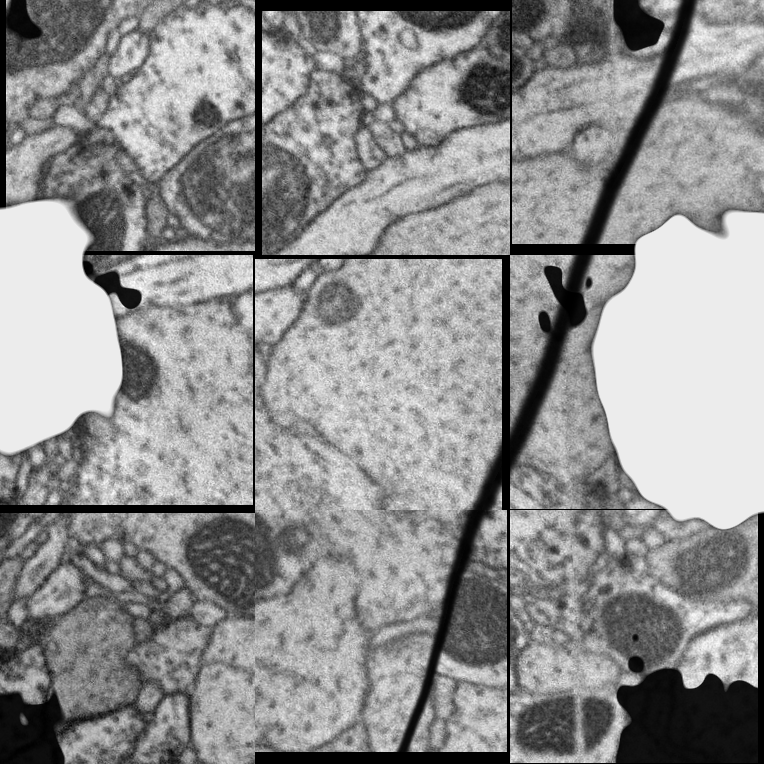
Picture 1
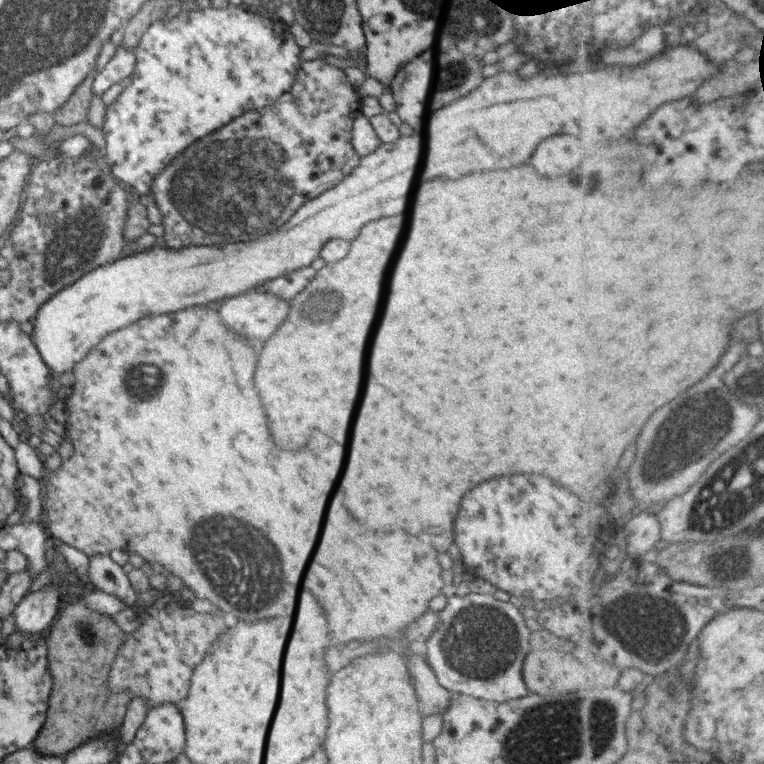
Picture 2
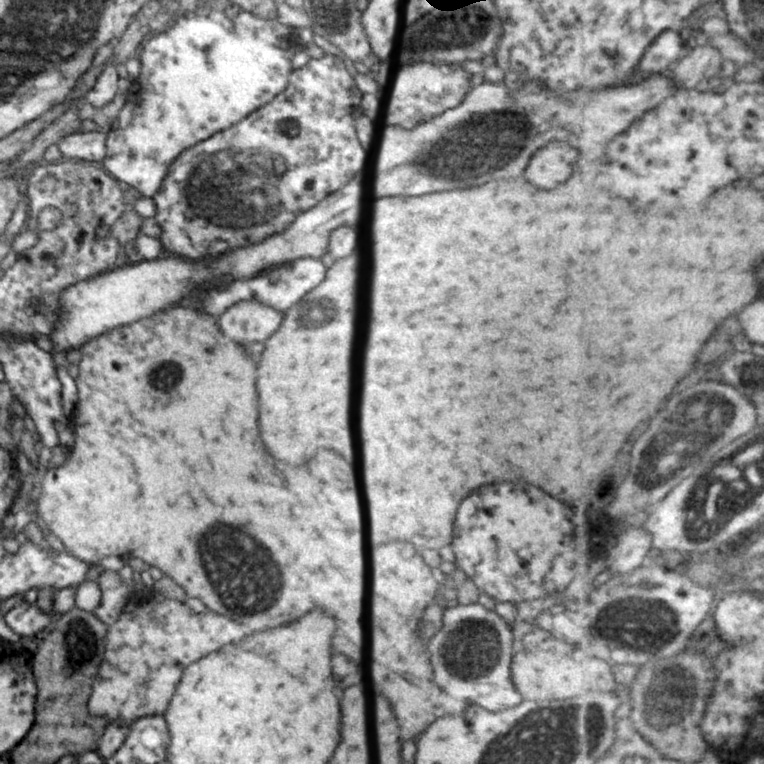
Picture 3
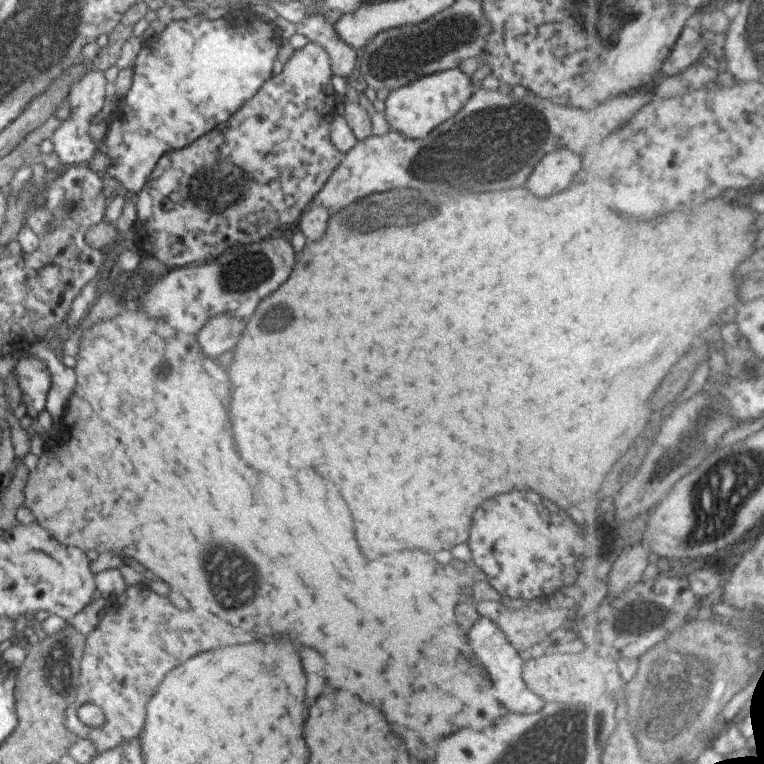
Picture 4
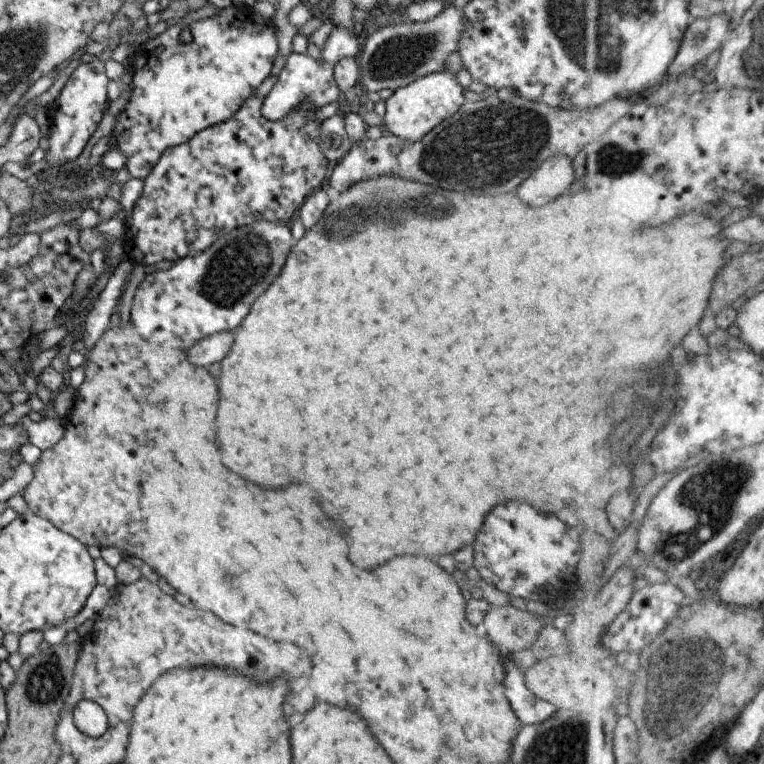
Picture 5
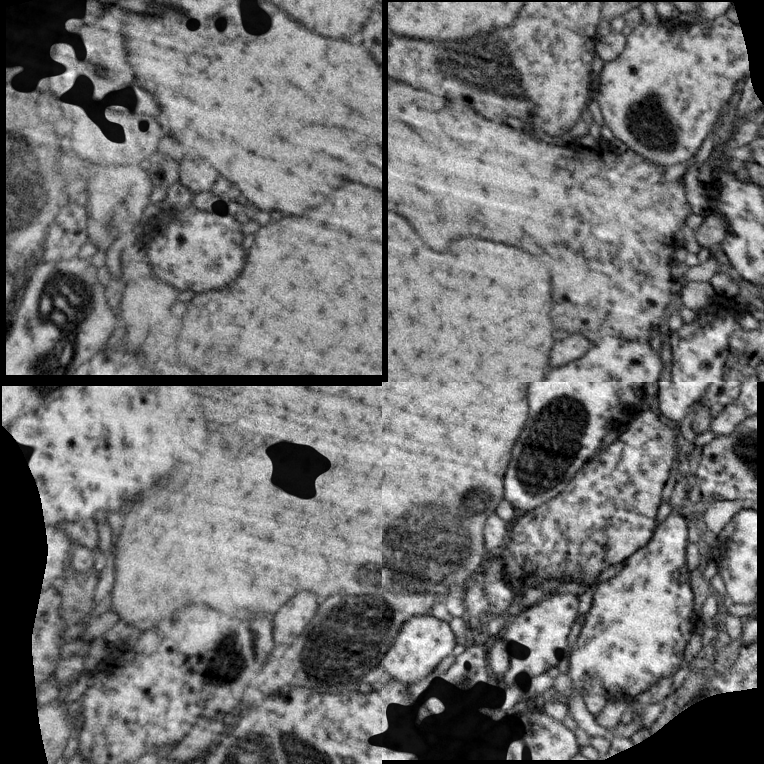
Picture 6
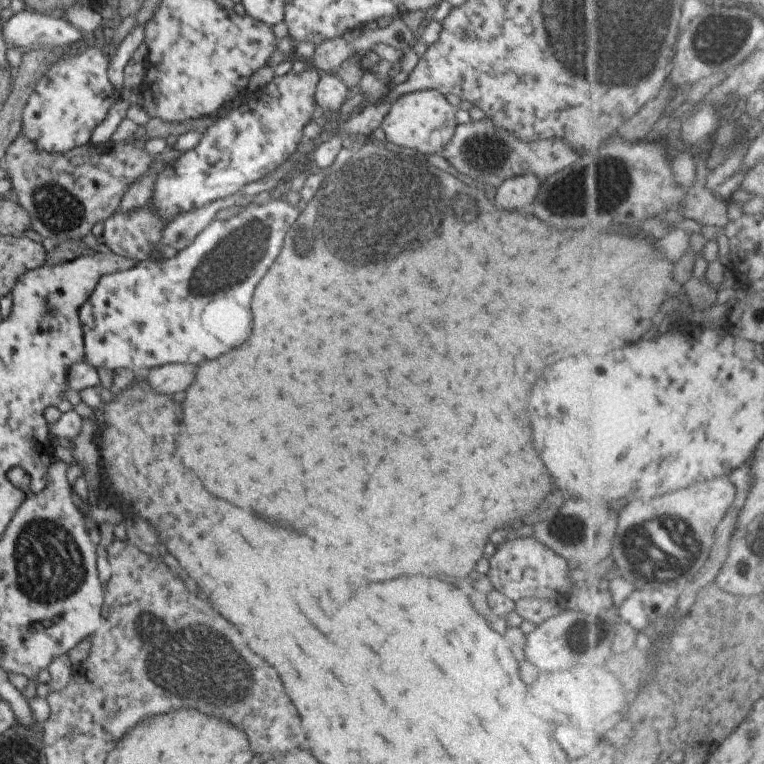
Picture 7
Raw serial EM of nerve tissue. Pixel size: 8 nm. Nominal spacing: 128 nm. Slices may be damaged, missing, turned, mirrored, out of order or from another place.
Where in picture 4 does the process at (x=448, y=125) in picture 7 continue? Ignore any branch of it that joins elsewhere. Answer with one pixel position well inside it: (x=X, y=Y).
(x=414, y=110)

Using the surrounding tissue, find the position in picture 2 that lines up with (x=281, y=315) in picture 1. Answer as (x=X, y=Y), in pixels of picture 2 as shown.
(x=287, y=309)

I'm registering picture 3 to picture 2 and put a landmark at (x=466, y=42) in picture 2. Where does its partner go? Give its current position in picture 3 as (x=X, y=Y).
(x=468, y=44)

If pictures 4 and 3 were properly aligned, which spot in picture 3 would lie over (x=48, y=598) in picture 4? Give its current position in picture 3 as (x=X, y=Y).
(x=57, y=599)

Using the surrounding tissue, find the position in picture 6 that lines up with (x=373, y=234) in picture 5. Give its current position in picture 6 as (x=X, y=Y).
(x=426, y=516)

